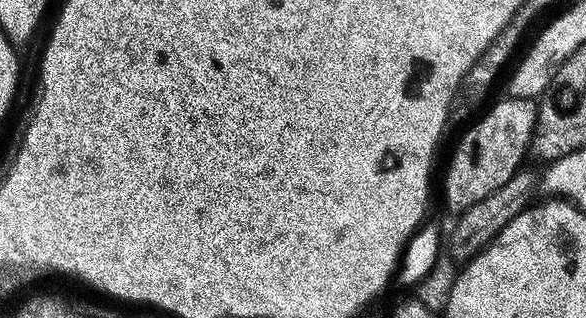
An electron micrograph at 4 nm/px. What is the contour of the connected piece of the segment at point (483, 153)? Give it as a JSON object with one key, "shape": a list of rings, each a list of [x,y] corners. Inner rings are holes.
{"shape":[[[504,97],[461,140],[449,159],[449,168],[445,171],[445,203],[453,210],[460,213],[476,205],[495,193],[500,186],[506,185],[513,174],[523,167],[525,154],[528,156],[533,142],[533,130],[537,128],[537,103],[531,99],[517,99]]]}

